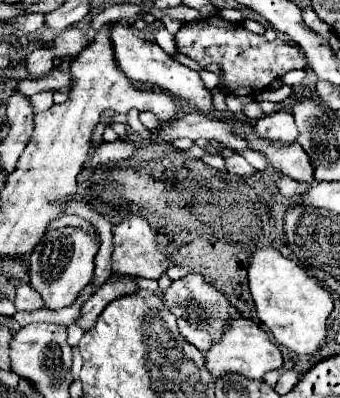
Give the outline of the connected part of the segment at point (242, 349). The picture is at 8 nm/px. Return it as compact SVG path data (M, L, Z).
M234 314L234 318L236 318L236 322L232 324L232 328L226 330L222 340L216 342L206 354L206 366L208 366L210 374L214 378L218 378L220 374L236 372L236 374L244 374L246 378L260 380L266 372L282 368L282 354L280 354L278 346L272 340L268 340L268 334L264 330L260 330L254 322L242 318L240 314Z

